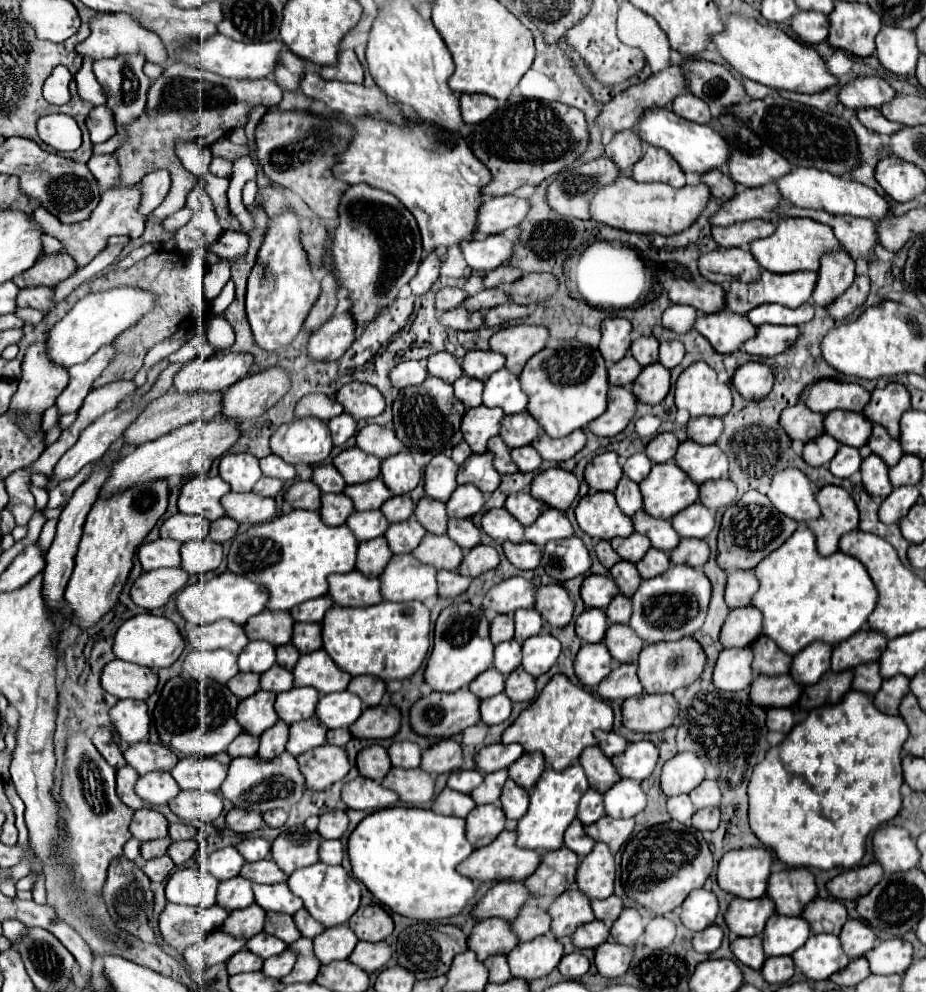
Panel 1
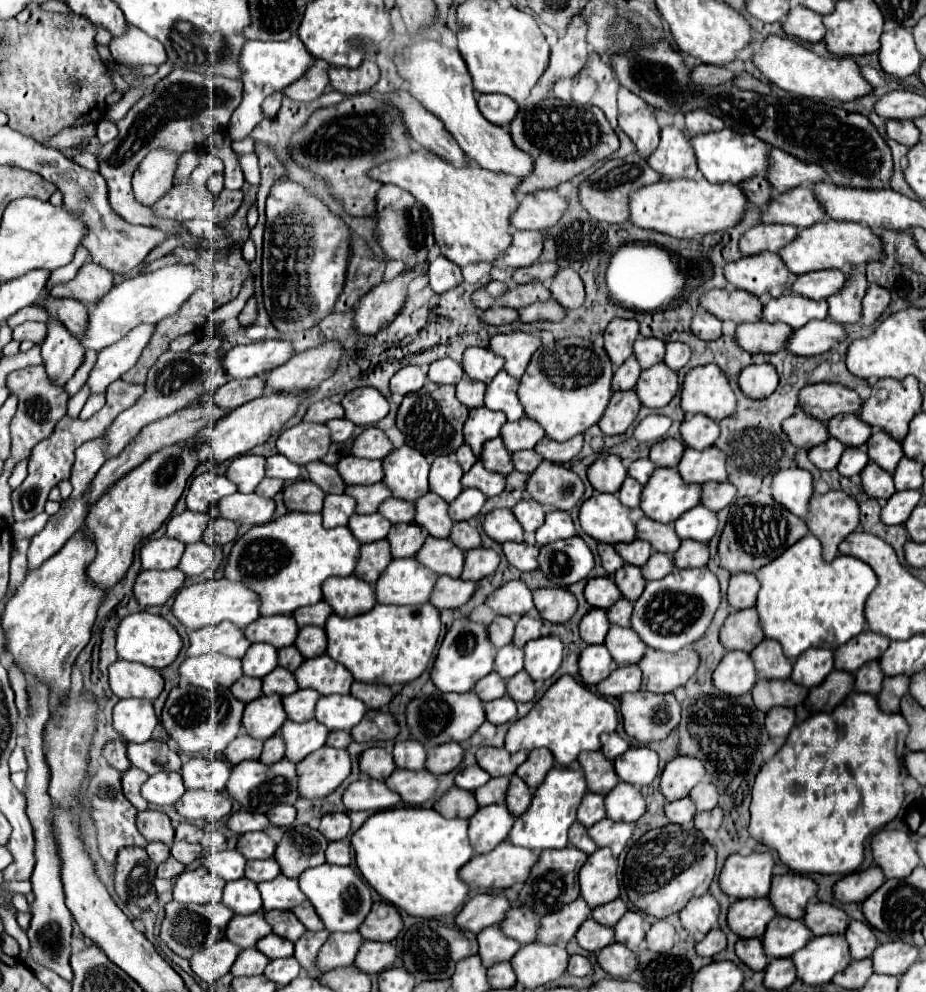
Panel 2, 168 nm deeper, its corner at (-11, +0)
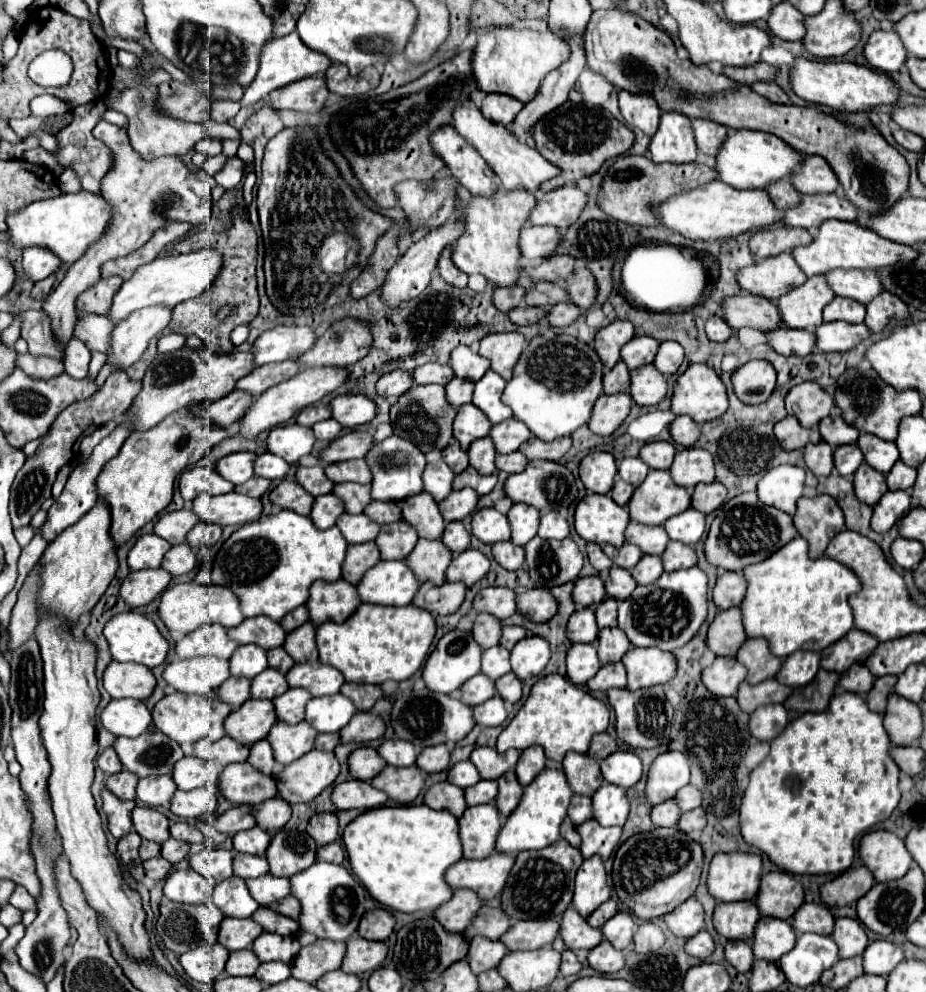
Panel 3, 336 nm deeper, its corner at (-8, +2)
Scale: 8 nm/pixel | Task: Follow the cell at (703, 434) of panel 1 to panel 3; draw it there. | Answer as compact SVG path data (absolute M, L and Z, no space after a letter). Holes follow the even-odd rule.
M676 416L670 424L670 436L674 442L686 442L686 446L692 446L700 438L700 428L688 416Z

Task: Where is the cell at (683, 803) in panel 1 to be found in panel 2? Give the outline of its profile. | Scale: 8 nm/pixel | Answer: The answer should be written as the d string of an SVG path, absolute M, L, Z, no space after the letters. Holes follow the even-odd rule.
M685 796L685 798L679 798L675 802L667 802L665 804L665 814L673 824L683 826L683 824L689 824L695 818L697 810L695 810L695 804L691 802L691 798Z

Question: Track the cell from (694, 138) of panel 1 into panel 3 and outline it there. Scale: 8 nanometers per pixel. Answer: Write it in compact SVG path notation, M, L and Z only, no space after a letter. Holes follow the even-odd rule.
M730 130L726 142L716 156L716 172L722 182L732 188L768 188L772 182L790 178L804 160L804 154L788 146L774 134L752 132L752 130Z

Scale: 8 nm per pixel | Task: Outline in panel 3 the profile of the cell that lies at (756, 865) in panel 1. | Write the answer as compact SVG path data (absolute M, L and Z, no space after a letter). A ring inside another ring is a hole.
M716 854L708 868L708 892L718 902L752 900L760 888L762 858L758 854Z

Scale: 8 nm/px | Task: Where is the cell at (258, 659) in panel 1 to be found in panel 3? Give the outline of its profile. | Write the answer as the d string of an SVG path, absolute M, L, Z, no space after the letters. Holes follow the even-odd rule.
M256 644L238 646L230 658L230 674L238 676L238 678L244 676L244 678L252 680L254 676L258 676L266 668L268 668L266 650Z

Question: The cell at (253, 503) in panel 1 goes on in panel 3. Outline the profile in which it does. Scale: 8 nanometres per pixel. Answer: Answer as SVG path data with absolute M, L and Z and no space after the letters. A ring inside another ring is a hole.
M206 492L196 496L196 500L192 502L192 512L208 524L242 526L260 518L262 504L258 498L250 498L238 492L228 492L222 496L212 496Z

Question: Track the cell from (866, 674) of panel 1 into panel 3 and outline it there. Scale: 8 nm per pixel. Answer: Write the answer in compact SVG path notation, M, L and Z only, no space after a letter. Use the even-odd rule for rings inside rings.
M854 664L852 668L848 668L848 672L840 674L838 686L846 692L854 692L860 696L866 696L870 692L874 684L874 676L870 674L870 670L864 664Z

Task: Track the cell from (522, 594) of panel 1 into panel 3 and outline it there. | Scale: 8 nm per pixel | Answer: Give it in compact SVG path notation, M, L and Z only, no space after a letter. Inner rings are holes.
M482 588L474 602L476 612L488 612L498 620L506 620L516 612L516 594L510 588Z

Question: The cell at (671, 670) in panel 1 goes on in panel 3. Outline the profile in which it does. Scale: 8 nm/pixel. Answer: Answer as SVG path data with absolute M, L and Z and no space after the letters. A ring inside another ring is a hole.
M630 648L622 660L628 672L628 688L648 688L666 684L676 674L676 660L670 652L660 648Z

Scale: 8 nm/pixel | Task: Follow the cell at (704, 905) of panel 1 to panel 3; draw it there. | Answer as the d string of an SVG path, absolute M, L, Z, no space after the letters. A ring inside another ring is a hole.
M692 896L686 902L682 902L680 906L676 906L670 914L666 914L664 922L674 936L692 938L696 932L700 932L704 928L704 908Z

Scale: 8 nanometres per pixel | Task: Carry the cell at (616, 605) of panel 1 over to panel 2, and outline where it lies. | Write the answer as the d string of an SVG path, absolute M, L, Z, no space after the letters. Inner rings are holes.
M619 598L619 600L607 610L609 622L611 622L611 624L619 624L619 626L631 626L631 610L633 610L633 604L631 604L627 598Z

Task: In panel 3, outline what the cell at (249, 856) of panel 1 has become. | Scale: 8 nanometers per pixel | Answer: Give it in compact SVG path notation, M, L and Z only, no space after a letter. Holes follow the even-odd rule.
M258 826L252 828L252 830L238 832L238 834L234 836L234 850L236 850L236 852L246 852L246 854L264 856L268 844L270 844L268 832L264 832L264 830L258 828Z

